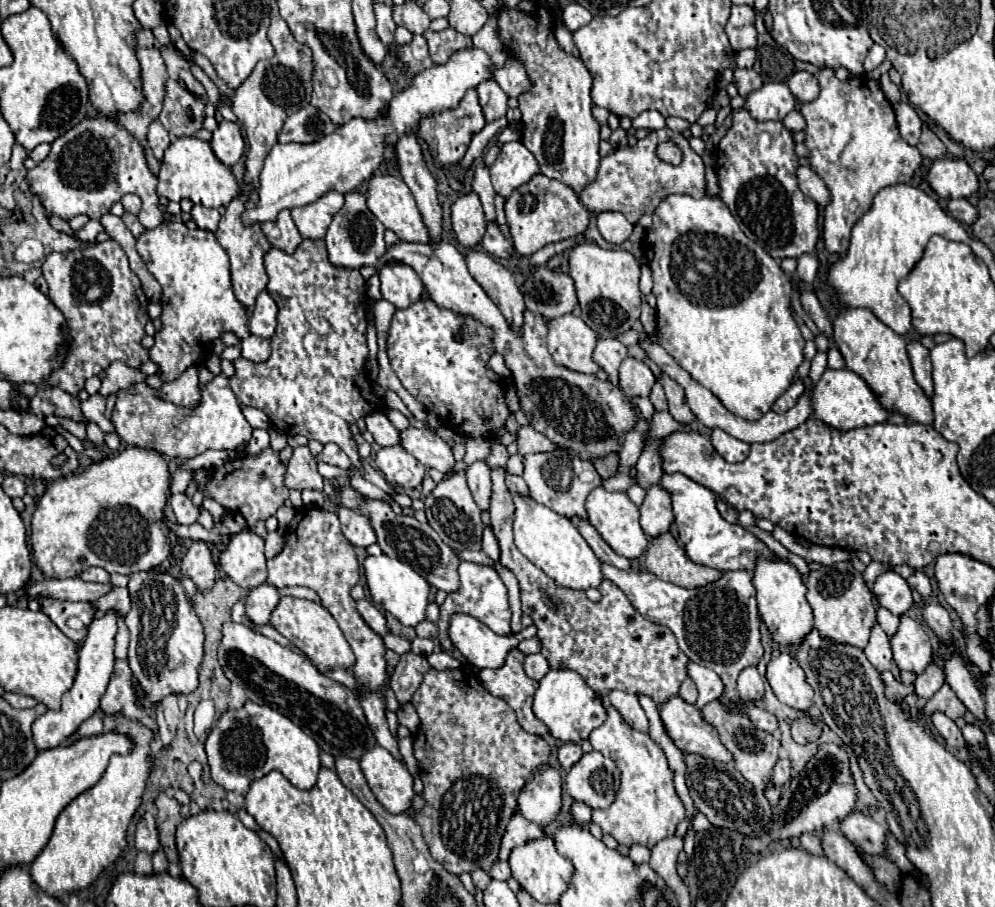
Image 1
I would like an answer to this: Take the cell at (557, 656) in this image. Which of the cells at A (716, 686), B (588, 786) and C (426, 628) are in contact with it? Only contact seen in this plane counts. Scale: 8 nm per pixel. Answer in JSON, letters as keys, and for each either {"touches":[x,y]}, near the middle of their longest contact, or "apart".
{"A":{"touches":[686,669]},"B":"apart","C":"apart"}

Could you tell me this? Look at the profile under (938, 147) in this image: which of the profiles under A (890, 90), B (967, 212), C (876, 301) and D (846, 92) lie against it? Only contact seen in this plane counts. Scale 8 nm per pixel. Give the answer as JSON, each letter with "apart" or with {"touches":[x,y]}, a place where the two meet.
{"A":"apart","B":"apart","C":"apart","D":{"touches":[919,152]}}

